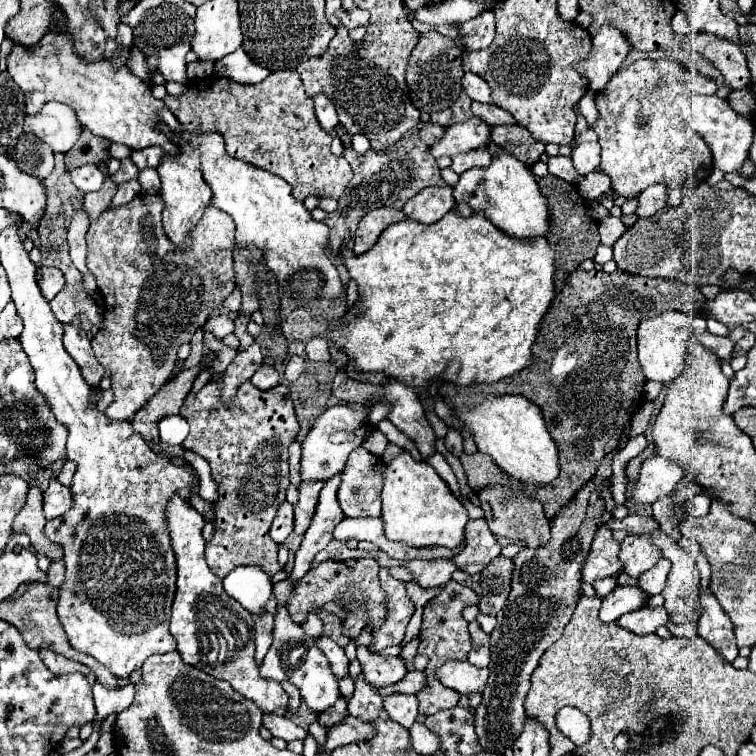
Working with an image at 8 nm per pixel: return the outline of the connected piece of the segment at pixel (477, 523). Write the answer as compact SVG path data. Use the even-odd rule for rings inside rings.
M469 519L467 523L467 545L451 561L467 573L477 573L487 567L489 561L499 557L499 543L489 531L485 519Z

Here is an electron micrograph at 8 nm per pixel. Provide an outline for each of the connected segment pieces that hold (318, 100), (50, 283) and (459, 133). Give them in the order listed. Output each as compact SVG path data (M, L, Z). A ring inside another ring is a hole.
M315 95L313 101L315 101L315 115L317 115L317 121L319 121L321 129L331 133L337 127L337 123L339 123L333 103L325 95Z
M43 267L37 271L37 285L47 301L51 301L65 285L65 275L57 267Z
M471 117L465 123L455 123L455 125L447 127L445 135L441 139L437 139L437 143L433 143L429 147L431 155L435 159L445 157L445 155L453 157L463 151L485 147L489 131L491 131L491 127L485 125L485 121L477 119L477 117Z

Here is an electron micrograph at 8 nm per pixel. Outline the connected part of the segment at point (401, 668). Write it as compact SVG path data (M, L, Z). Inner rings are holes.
M357 647L357 659L365 671L365 679L375 687L387 687L399 683L405 675L405 663L401 657L383 657L367 653L367 647Z

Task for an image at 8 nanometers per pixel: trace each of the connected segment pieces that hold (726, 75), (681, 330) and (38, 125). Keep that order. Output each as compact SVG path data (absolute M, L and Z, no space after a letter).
M705 33L705 49L701 51L705 59L723 75L723 81L729 89L743 89L749 83L749 69L741 49L721 35Z
M665 311L661 315L643 319L637 329L637 353L639 365L648 381L665 384L675 379L687 363L687 339L691 317L683 311Z
M45 103L43 109L35 115L25 117L25 133L37 135L53 151L69 151L81 133L81 123L75 113L63 103Z

